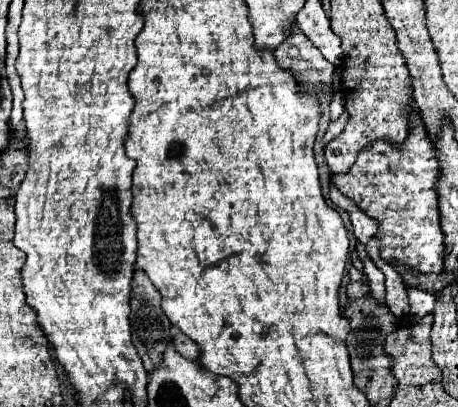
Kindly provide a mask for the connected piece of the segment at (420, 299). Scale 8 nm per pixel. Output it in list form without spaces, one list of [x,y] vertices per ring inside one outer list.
[[[408,288],[408,298],[410,298],[410,324],[414,324],[416,320],[422,320],[426,314],[430,314],[436,304],[434,294],[428,294],[418,288]]]

